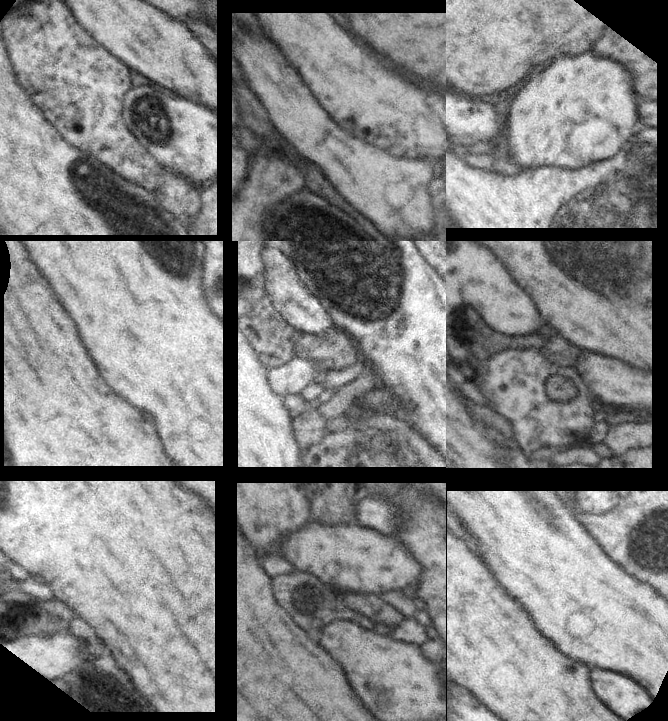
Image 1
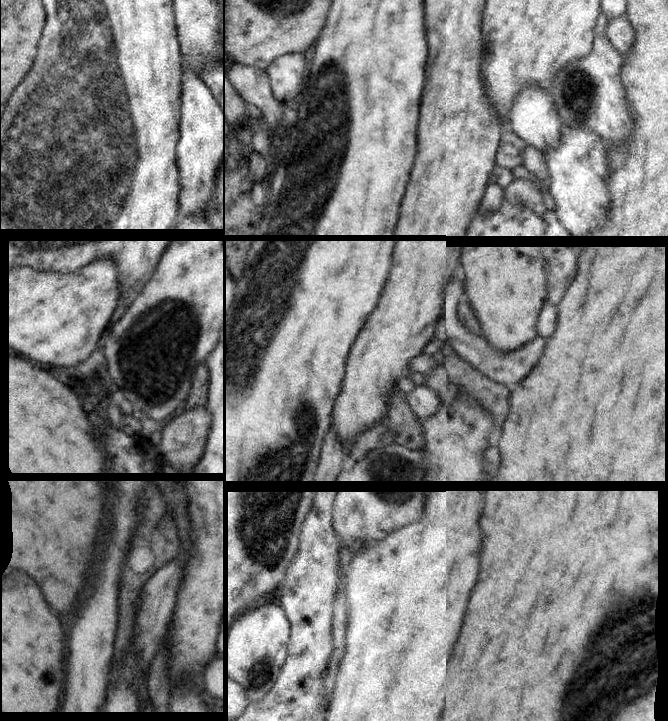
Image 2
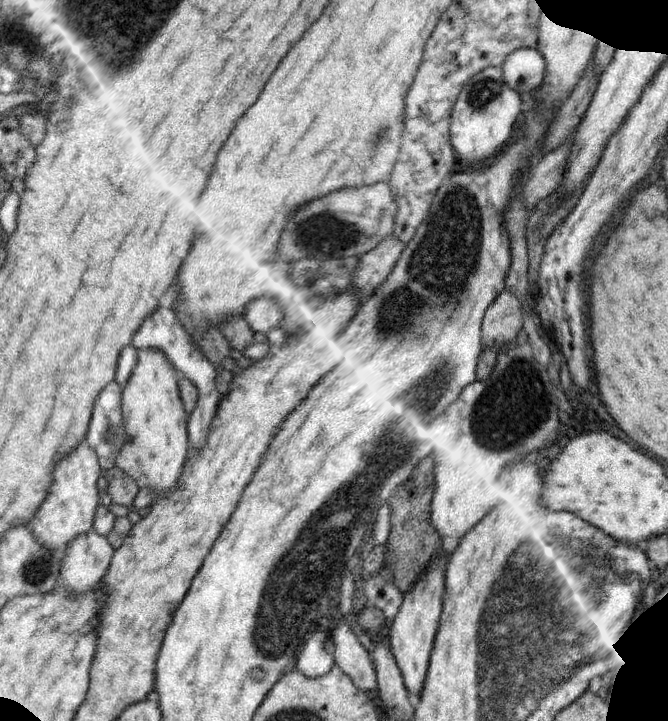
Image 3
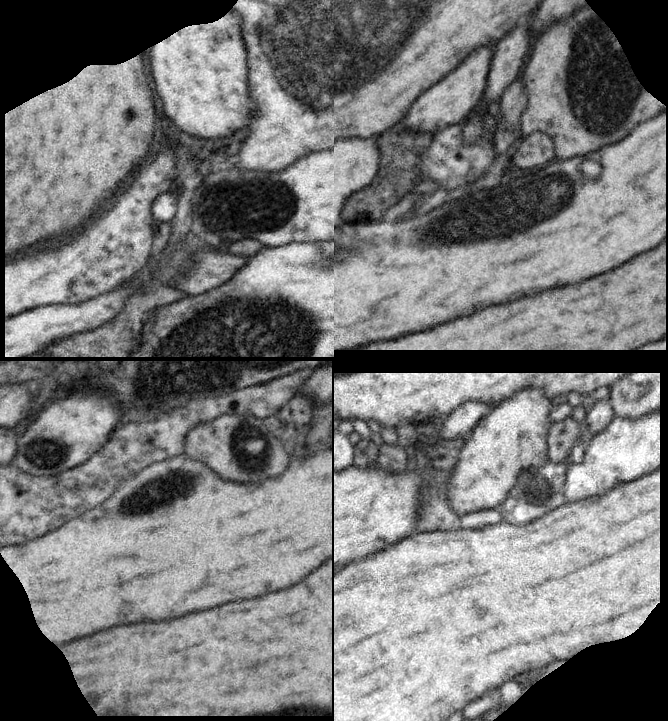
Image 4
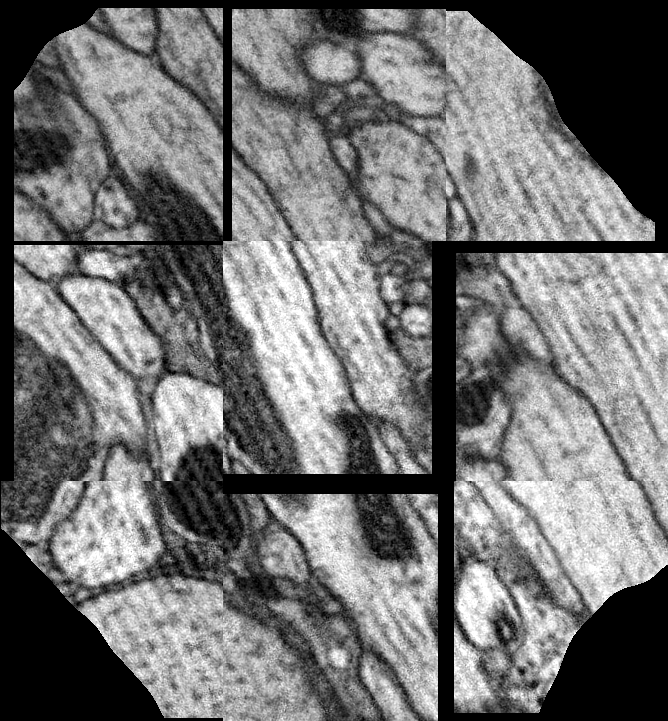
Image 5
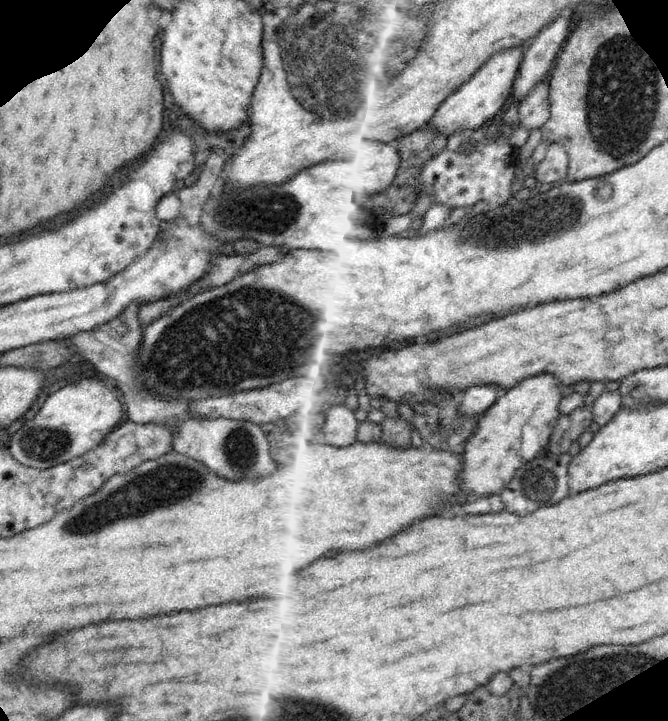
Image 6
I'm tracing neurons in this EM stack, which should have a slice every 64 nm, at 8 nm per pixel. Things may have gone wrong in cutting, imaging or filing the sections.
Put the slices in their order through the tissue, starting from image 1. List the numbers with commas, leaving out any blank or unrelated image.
1, 6, 4, 3, 2, 5

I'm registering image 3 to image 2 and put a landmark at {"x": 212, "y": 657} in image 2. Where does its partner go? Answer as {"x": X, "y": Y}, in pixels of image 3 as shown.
{"x": 529, "y": 92}

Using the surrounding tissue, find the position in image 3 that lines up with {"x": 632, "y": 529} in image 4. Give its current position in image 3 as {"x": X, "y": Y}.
{"x": 18, "y": 469}

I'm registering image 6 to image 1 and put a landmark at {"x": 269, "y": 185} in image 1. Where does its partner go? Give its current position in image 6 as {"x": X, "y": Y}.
{"x": 131, "y": 362}

